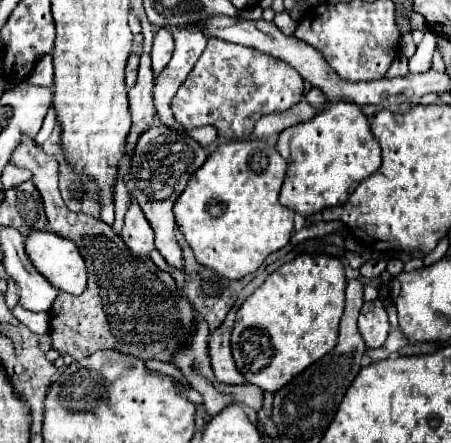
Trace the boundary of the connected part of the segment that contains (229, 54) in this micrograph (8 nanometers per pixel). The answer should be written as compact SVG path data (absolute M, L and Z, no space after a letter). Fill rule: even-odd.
M208 38L204 54L198 58L192 74L184 80L172 100L172 114L186 130L212 124L226 140L244 140L252 134L254 122L272 112L284 112L294 106L304 94L300 74L268 54L248 46Z

